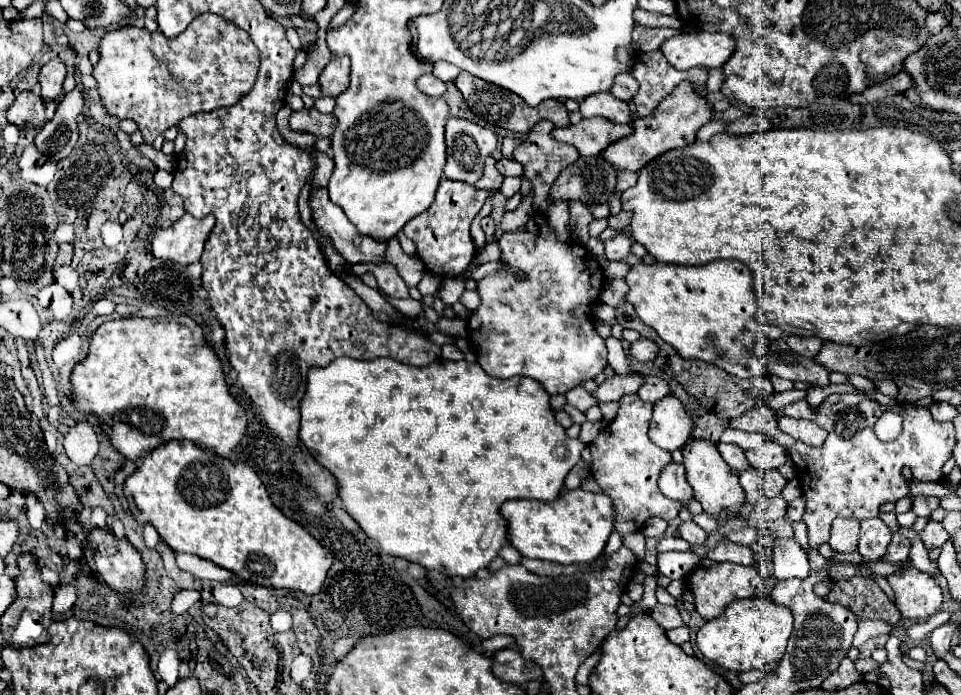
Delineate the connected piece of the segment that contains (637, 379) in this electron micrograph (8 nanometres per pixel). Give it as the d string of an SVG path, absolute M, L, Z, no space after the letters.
M634 372L630 376L622 376L622 374L614 374L612 378L606 378L604 384L598 386L598 390L594 392L594 396L600 402L612 402L612 400L620 400L626 394L634 394L638 392L638 388L644 384L644 374L642 372Z

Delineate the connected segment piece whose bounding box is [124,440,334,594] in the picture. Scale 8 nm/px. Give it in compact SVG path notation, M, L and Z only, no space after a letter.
M172 440L150 452L144 464L126 478L124 494L134 518L140 524L152 524L174 552L188 552L204 560L212 560L258 586L318 594L334 562L330 550L326 550L300 524L286 518L272 506L262 480L248 464L230 462L228 458L214 454L212 450L204 450L190 440Z

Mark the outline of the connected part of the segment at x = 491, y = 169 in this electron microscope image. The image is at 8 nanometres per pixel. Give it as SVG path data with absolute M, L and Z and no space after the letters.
M490 156L486 160L486 166L484 166L484 174L482 178L474 184L476 188L484 188L484 190L490 190L490 192L498 192L500 186L502 186L502 174L496 170L496 160Z

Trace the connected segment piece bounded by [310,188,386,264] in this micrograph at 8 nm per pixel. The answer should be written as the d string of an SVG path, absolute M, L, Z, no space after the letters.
M326 188L312 190L310 196L310 208L312 218L320 226L324 234L330 236L334 248L350 262L372 262L372 264L384 264L386 262L386 242L378 242L372 236L360 236L352 224L348 224L348 218L344 212L332 204L328 198Z

